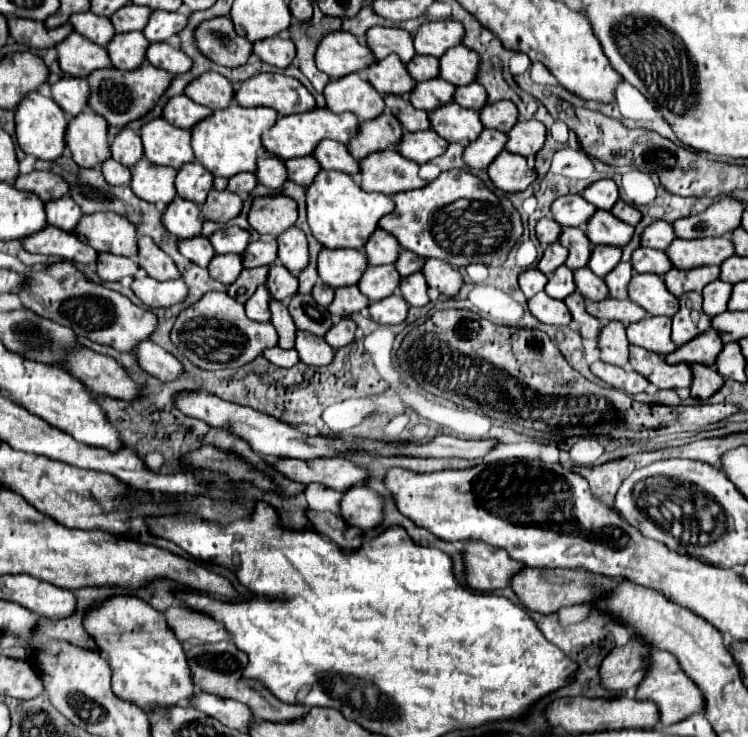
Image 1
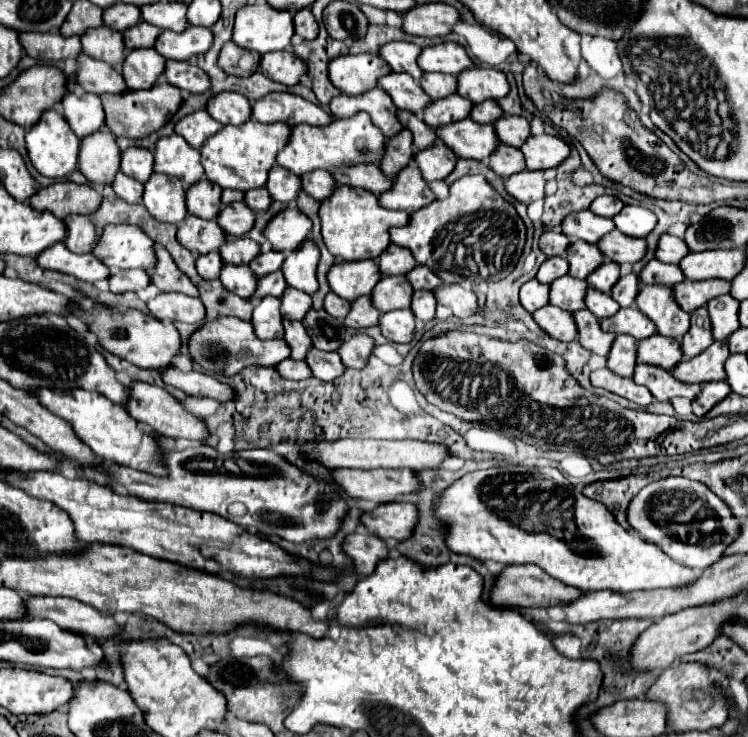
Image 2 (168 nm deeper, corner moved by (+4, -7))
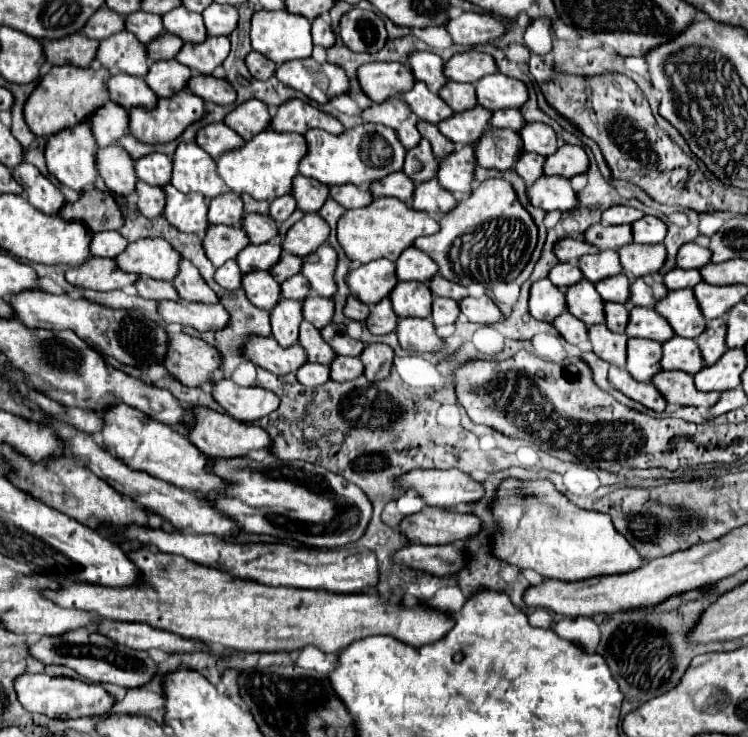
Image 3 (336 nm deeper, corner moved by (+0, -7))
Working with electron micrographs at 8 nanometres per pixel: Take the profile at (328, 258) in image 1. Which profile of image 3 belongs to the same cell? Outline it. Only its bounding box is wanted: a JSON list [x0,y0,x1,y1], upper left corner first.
[346,259,396,305]

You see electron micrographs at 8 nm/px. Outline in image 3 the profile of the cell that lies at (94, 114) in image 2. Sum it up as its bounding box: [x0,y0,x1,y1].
[88,101,128,147]

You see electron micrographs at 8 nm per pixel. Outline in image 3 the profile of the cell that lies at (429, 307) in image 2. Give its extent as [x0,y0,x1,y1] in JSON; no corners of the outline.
[432,297,460,337]

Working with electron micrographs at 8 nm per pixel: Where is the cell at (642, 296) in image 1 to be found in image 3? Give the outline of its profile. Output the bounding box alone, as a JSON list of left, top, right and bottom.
[654,289,704,337]

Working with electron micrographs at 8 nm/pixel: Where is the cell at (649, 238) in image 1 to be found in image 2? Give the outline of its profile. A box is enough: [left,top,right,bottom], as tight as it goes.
[656,235,688,263]

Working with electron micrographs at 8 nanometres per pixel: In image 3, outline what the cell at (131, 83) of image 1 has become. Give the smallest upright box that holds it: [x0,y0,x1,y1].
[128,89,206,143]

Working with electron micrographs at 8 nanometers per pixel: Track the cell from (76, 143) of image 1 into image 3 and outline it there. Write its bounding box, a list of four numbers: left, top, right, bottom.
[96,143,138,195]

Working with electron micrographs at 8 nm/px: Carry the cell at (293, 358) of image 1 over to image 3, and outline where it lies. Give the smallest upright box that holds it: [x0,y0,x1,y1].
[296,363,330,387]

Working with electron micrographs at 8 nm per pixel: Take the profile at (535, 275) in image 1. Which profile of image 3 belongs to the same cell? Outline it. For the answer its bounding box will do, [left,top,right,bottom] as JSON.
[530,279,564,321]

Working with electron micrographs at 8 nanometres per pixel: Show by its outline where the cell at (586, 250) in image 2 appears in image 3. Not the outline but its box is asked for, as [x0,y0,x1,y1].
[578,251,622,283]

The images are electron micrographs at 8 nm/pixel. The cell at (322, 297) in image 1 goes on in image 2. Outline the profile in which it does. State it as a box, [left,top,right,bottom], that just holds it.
[324,293,352,319]

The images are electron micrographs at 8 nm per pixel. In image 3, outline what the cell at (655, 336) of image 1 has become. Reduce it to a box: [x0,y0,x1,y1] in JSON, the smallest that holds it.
[660,337,704,375]

